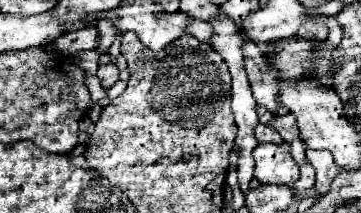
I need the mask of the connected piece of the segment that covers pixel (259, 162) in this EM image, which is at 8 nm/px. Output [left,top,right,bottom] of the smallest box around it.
[254,144,298,184]

